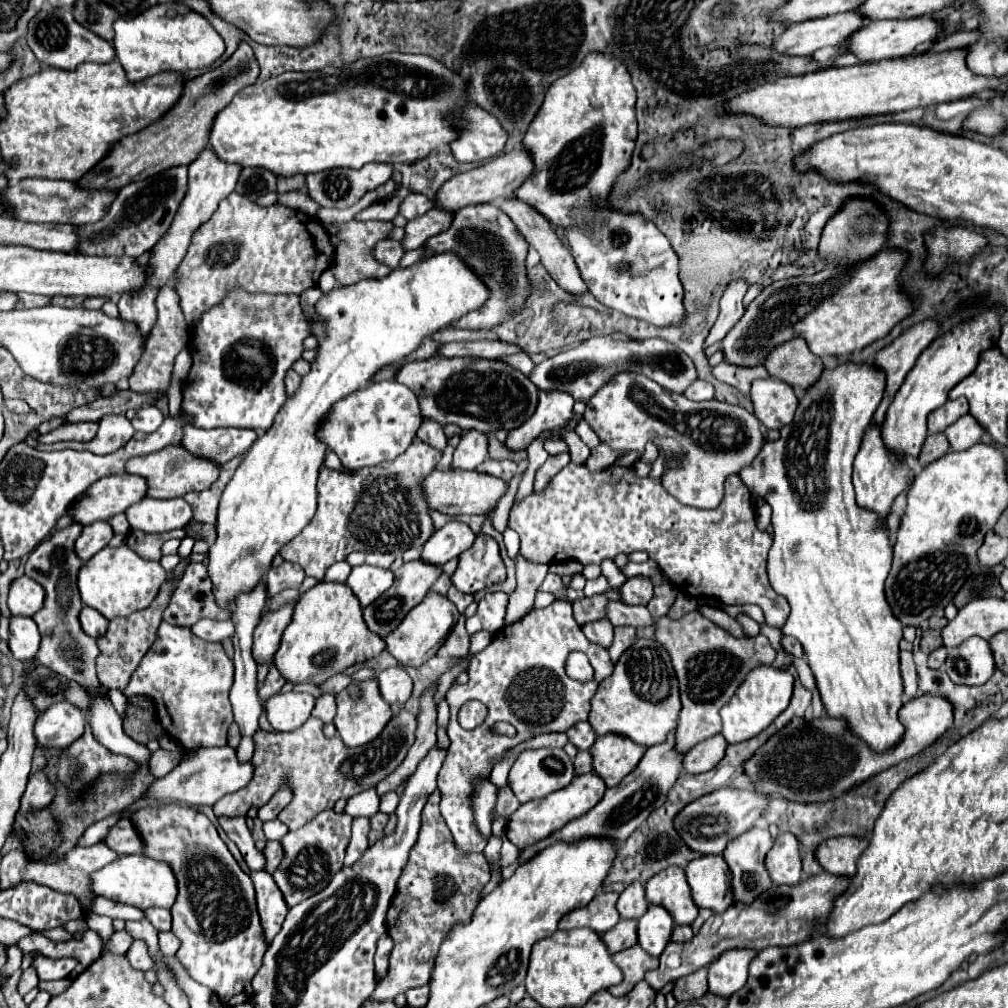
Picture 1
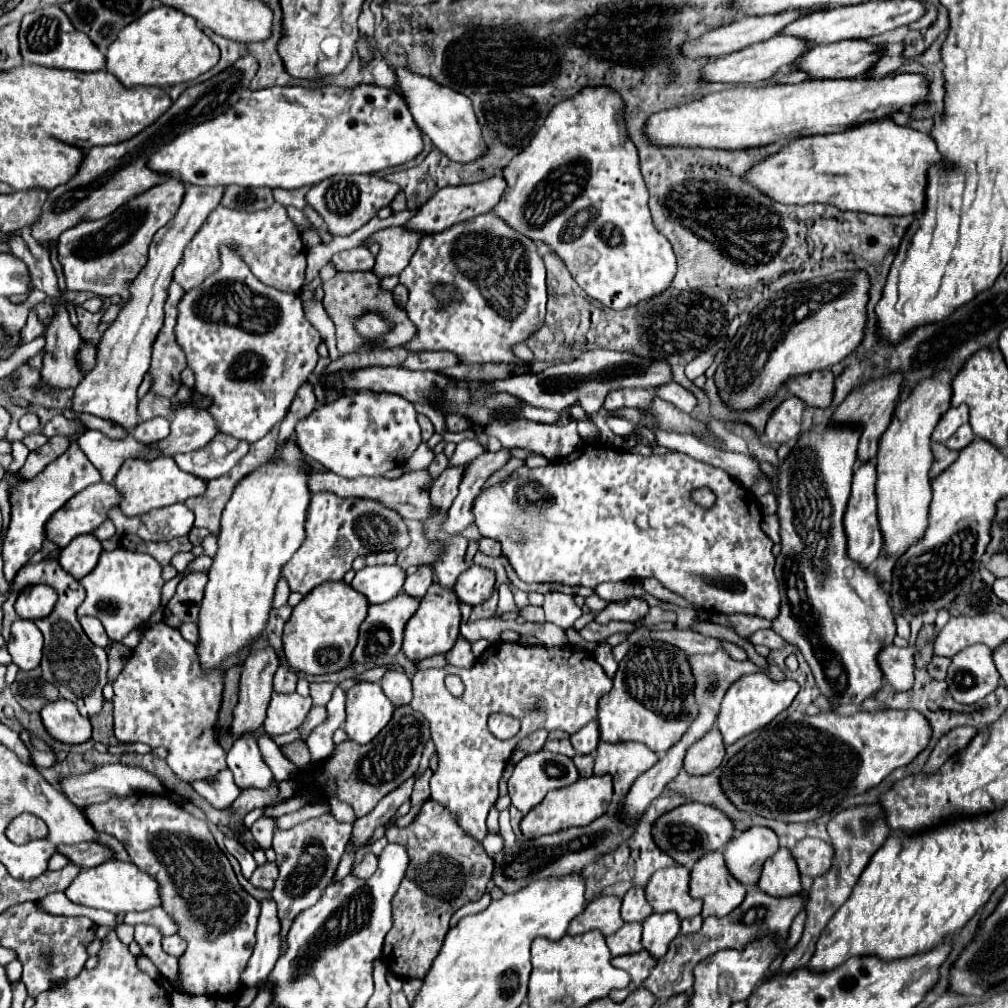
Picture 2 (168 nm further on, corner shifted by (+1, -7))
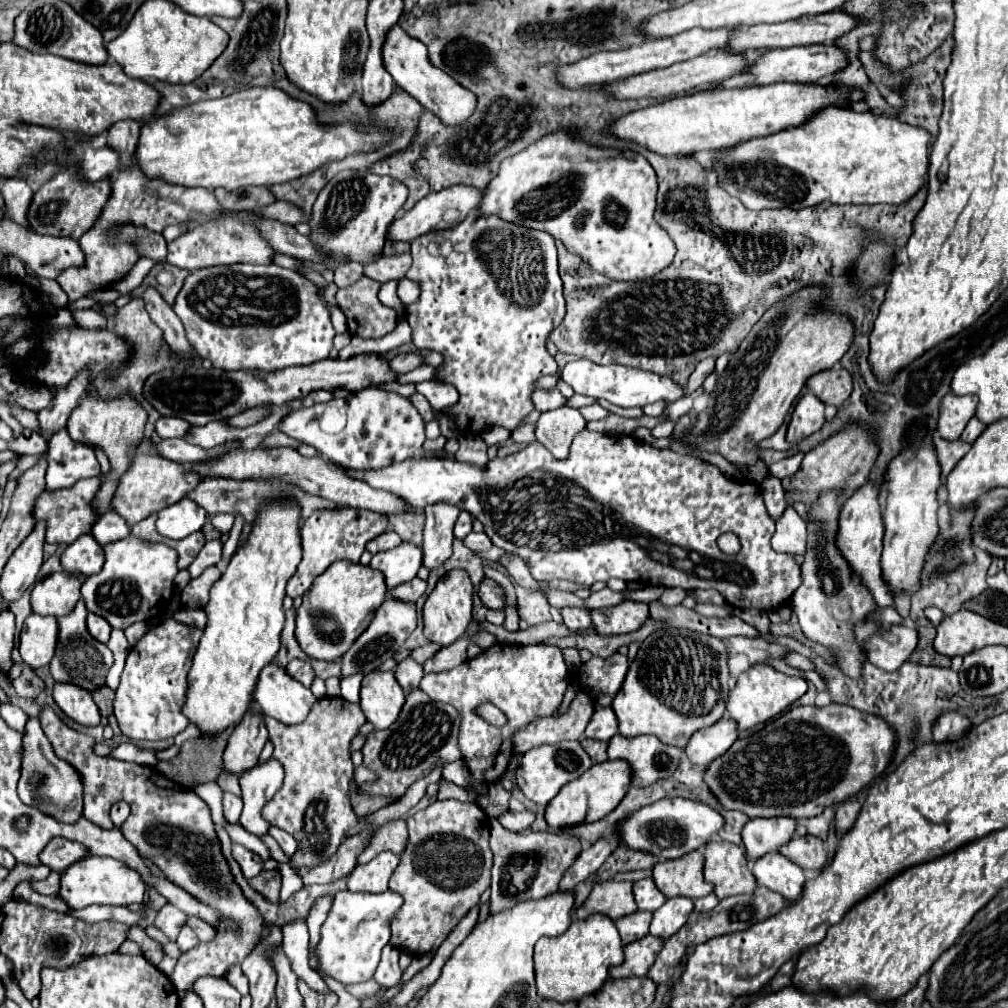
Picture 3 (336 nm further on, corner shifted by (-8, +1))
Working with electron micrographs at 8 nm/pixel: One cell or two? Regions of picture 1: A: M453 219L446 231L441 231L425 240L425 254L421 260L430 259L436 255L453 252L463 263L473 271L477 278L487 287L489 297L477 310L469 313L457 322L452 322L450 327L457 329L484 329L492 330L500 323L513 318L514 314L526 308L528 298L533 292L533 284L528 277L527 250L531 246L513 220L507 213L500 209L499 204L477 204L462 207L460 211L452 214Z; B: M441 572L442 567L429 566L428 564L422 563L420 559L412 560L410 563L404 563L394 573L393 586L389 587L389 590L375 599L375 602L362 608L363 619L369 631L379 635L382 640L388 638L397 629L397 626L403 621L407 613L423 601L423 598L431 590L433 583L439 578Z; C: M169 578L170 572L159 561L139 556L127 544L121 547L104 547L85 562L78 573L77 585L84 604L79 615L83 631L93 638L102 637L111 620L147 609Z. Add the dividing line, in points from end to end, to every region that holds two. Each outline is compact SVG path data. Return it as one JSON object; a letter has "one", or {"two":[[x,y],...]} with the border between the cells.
{"A":"one","B":"one","C":{"two":[[84,605],[86,604],[98,610],[109,621]]}}

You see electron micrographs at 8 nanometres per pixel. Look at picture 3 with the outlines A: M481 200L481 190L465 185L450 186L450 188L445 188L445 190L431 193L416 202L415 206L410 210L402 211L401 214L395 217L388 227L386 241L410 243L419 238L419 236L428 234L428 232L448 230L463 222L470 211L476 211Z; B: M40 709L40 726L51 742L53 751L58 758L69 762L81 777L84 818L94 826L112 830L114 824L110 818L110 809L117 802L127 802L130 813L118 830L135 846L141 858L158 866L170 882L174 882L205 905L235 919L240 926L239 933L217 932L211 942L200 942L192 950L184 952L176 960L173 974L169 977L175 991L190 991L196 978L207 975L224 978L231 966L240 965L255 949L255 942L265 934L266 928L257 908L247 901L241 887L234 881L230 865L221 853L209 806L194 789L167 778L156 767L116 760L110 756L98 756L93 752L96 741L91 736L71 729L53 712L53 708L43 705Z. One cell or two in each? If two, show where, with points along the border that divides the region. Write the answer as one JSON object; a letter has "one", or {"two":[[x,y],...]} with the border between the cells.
{"A":"one","B":"one"}

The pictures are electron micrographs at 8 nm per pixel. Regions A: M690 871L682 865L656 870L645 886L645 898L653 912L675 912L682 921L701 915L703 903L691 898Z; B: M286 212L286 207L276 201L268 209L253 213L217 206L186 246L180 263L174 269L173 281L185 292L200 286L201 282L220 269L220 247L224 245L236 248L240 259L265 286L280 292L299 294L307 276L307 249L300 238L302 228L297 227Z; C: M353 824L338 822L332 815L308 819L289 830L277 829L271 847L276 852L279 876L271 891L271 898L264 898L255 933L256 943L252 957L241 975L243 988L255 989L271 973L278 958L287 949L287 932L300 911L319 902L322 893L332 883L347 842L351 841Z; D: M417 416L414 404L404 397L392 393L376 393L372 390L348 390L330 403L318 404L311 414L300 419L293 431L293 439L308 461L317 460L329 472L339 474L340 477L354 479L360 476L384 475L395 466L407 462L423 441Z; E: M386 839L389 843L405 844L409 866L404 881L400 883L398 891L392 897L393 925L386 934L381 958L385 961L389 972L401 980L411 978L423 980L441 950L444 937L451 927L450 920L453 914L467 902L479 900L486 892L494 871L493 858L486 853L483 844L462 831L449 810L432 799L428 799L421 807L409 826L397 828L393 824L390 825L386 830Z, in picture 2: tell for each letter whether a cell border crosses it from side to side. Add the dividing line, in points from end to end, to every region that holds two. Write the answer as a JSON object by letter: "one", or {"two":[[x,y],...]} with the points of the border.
{"A":"one","B":"one","C":{"two":[[271,897],[276,905],[280,932],[283,935],[280,947],[282,951]]},"D":"one","E":"one"}

